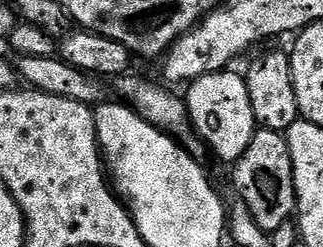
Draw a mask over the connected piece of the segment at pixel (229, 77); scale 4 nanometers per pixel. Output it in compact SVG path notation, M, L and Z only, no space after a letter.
M233 69L216 71L188 84L187 91L189 120L193 122L193 130L201 136L212 154L214 151L229 165L237 164L243 153L247 153L247 145L251 145L259 129L257 118L251 109L251 93L247 93L244 74L236 75Z

